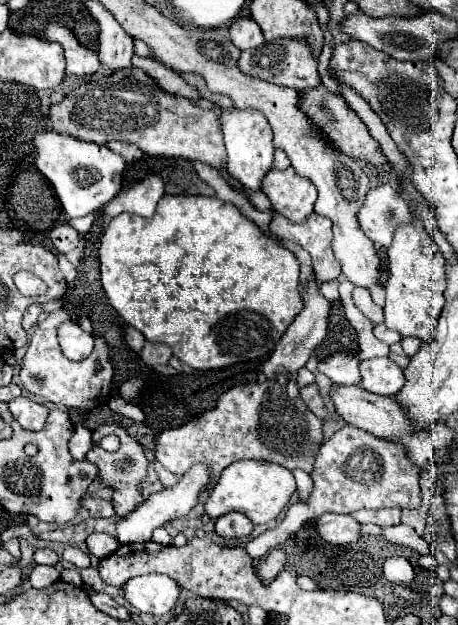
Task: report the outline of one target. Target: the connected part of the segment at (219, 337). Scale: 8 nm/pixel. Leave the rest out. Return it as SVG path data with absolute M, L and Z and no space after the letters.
M164 195L158 201L156 213L150 219L144 219L140 215L132 215L132 213L120 213L116 215L106 233L100 239L100 275L102 275L102 285L108 297L108 303L112 305L112 309L120 315L120 319L128 325L132 325L134 329L138 329L146 341L152 343L164 343L168 345L174 355L190 365L192 369L198 371L210 371L210 369L222 369L234 363L246 363L246 361L254 361L264 357L266 353L270 353L280 337L284 335L284 331L292 325L292 321L296 319L296 315L302 309L302 297L298 293L298 285L300 285L300 263L294 257L294 253L290 253L288 249L284 249L282 245L278 245L274 239L266 237L250 219L246 219L232 203L224 203L216 197L202 197L202 195Z

